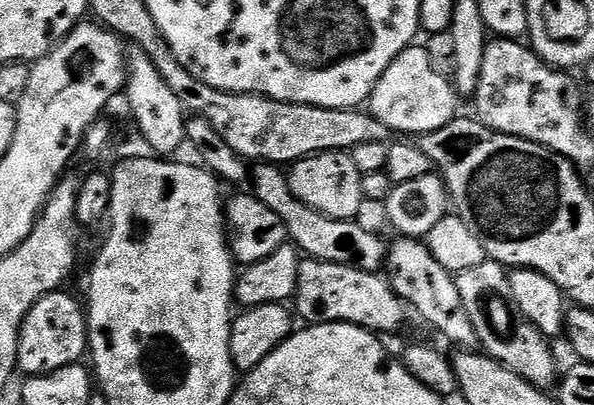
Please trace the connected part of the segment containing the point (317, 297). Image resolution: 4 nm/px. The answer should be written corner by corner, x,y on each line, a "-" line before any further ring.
304,258
300,262
294,303
294,314
298,318
300,315
304,324
352,323
383,337
401,330
409,316
409,308
391,288
390,278
374,271
362,271
320,259

